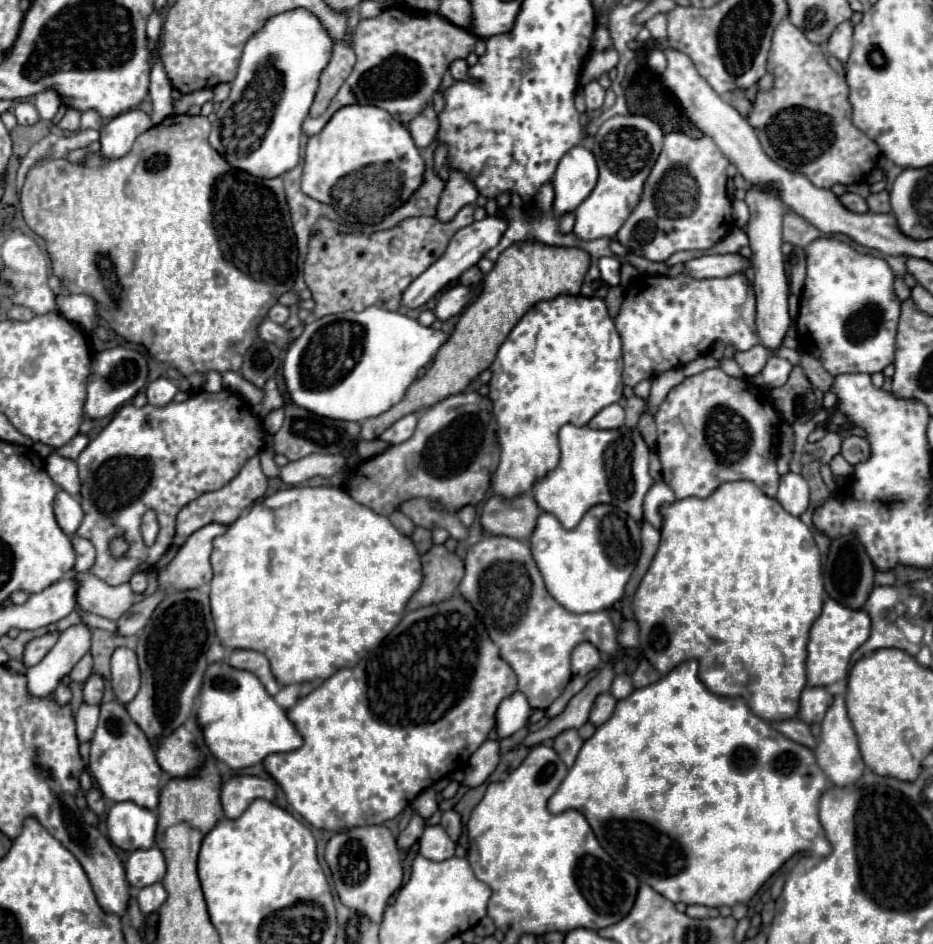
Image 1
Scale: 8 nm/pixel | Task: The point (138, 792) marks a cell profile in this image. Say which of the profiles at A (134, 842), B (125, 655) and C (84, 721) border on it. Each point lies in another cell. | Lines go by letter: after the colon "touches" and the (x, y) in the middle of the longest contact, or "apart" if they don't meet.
A: touches (135, 803)
B: touches (118, 701)
C: touches (97, 722)

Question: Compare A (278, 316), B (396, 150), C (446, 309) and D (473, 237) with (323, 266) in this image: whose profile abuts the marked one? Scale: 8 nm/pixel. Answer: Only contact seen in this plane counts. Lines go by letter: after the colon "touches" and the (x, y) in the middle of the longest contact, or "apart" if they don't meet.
A: apart
B: touches (344, 222)
C: apart
D: touches (417, 277)

